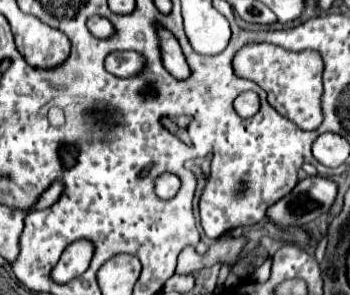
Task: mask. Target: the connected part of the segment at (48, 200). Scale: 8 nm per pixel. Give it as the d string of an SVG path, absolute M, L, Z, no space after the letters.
M53 183L43 195L41 195L41 199L39 199L39 203L35 205L37 209L45 209L45 207L51 207L57 199L59 199L59 195L61 195L61 191L63 191L63 185L61 183Z

